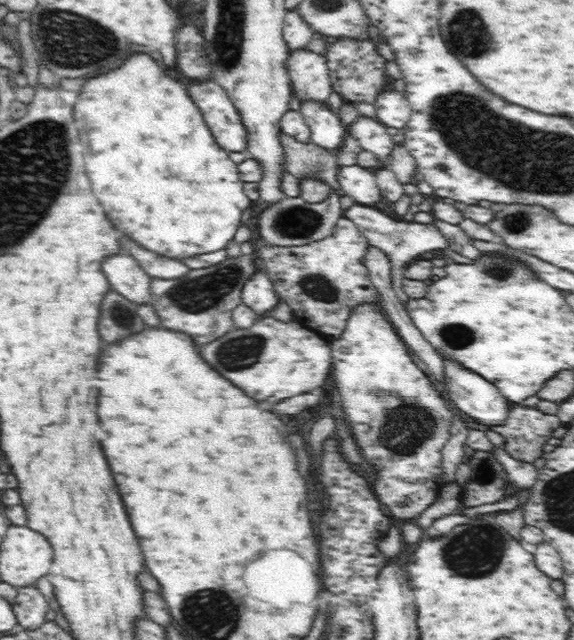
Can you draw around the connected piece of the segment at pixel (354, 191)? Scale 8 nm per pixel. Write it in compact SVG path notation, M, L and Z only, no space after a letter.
M356 163L341 166L337 172L337 179L343 193L353 197L359 204L370 206L381 201L382 195L376 182L376 175L368 168Z

